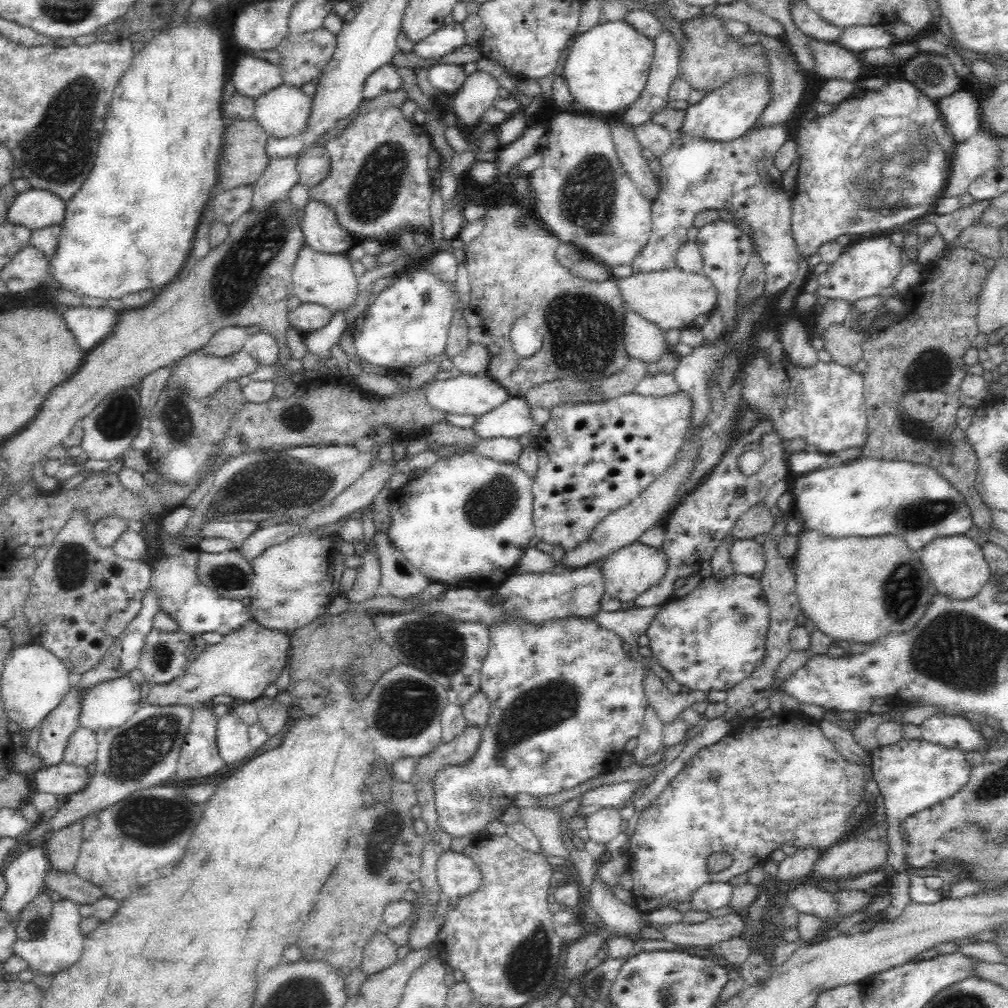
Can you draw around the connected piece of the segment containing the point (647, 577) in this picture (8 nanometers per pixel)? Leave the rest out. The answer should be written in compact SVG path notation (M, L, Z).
M636 541L628 546L619 548L604 559L602 578L606 594L618 598L620 602L630 602L658 581L666 574L668 557L664 549L646 545Z

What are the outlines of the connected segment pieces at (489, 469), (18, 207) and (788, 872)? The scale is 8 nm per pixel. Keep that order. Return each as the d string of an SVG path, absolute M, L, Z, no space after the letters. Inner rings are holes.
M476 452L458 453L455 455L445 455L438 459L430 468L424 470L422 476L416 479L410 479L407 484L390 492L388 496L389 506L388 514L391 518L386 534L390 542L398 551L402 552L402 556L418 568L424 576L432 581L447 583L450 586L464 588L490 588L497 586L503 580L512 575L512 568L516 566L518 558L524 554L524 550L533 544L534 527L532 527L532 489L533 478L528 476L516 462L500 462L488 457L482 456Z
M28 189L17 194L6 215L6 224L18 224L31 232L60 225L65 218L65 203L46 190Z
M814 847L810 849L796 849L796 853L792 856L786 857L785 860L779 864L777 870L777 877L780 882L784 884L798 884L809 877L812 872L814 862L818 860L820 852L816 851Z

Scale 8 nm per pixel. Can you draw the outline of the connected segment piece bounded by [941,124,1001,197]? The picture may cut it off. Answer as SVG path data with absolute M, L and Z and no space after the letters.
M980 124L980 128L970 138L957 143L950 174L941 196L960 197L981 174L1000 166L999 138Z

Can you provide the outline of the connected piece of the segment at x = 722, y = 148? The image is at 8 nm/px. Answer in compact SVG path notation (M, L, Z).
M783 124L750 129L744 136L729 141L708 141L700 137L675 135L670 148L659 158L661 170L658 199L651 204L652 225L648 243L631 263L633 273L657 272L676 268L678 249L687 242L687 234L693 226L698 212L705 210L727 209L732 218L748 222L758 255L765 267L765 295L784 291L796 281L800 253L797 251L794 233L792 233L792 200L783 188L782 171L776 168L774 160L778 149L788 140L788 130Z

